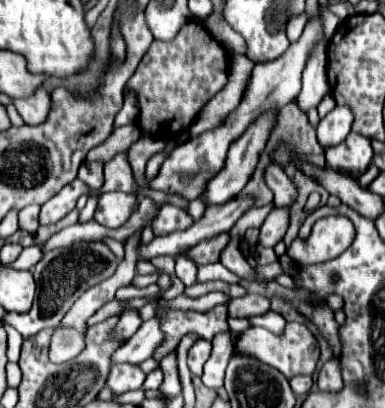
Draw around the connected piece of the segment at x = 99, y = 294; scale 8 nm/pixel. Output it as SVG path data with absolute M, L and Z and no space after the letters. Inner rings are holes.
M142 230L134 232L126 244L124 244L124 250L126 250L126 256L124 256L124 262L118 264L118 270L114 272L112 278L108 278L106 282L100 282L98 286L86 290L76 302L74 306L68 310L68 314L62 318L62 322L54 328L54 334L52 334L52 342L50 342L50 360L54 364L62 364L62 362L68 362L72 358L76 358L84 348L86 348L86 332L88 332L88 318L98 310L102 308L106 302L114 300L114 294L118 288L122 286L128 286L132 282L132 278L136 276L136 262L138 262L138 240L140 240L140 234Z

